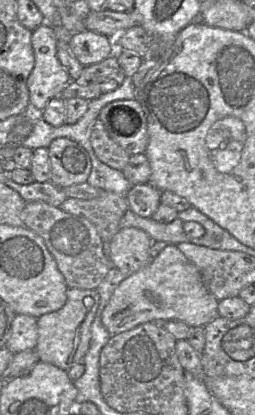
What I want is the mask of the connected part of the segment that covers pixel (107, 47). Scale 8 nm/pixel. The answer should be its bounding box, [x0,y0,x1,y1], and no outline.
[69,29,117,67]

